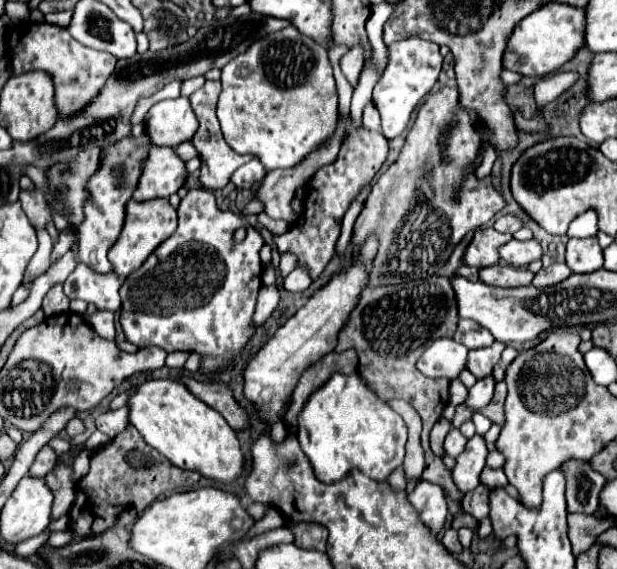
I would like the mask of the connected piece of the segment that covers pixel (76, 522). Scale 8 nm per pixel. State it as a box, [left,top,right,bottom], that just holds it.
[70,426,198,544]

